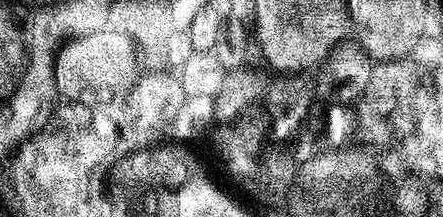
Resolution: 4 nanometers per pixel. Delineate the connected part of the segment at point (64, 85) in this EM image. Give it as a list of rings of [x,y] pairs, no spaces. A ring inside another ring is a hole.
[[[104,28],[92,34],[72,37],[71,42],[60,45],[55,55],[55,93],[68,103],[79,103],[89,107],[102,107],[114,98],[122,99],[135,84],[141,67],[133,40],[120,30]]]

